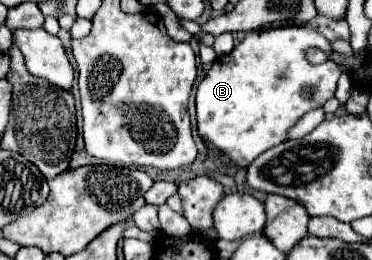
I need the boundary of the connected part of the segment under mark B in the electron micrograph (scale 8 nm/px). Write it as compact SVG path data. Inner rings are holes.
M309 23L271 27L271 29L247 33L245 39L237 47L233 47L233 51L229 55L213 61L205 79L197 87L197 99L195 99L195 103L197 103L197 127L199 127L199 135L207 143L211 143L223 151L225 157L217 159L223 167L229 167L231 163L237 167L249 167L255 157L259 157L267 149L283 143L287 139L287 129L305 111L321 107L327 99L333 97L341 69L331 59L327 59L319 67L309 65L305 59L305 49L309 49L309 47L319 47L325 53L333 51L331 43ZM307 87L311 89L311 97L303 95L303 91Z

